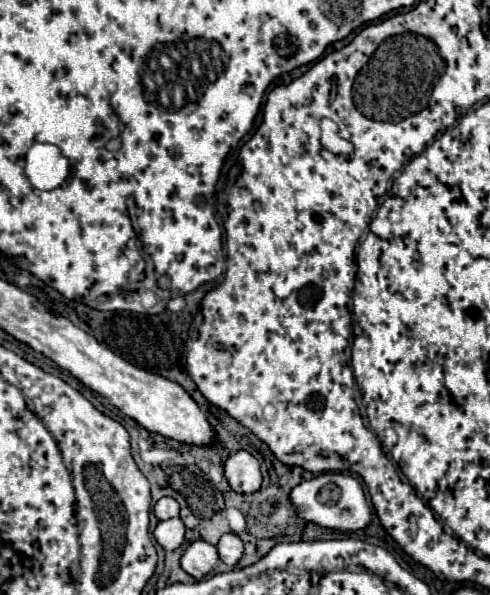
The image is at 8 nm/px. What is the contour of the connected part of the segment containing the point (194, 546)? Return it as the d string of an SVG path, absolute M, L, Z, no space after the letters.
M193 541L185 549L185 553L181 557L181 567L191 577L201 579L215 567L217 561L219 561L219 553L217 553L217 549L211 543L207 543L207 541Z

